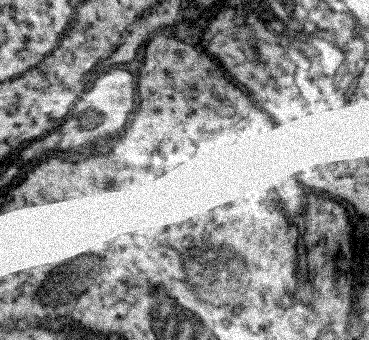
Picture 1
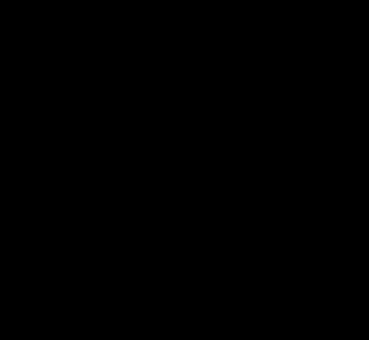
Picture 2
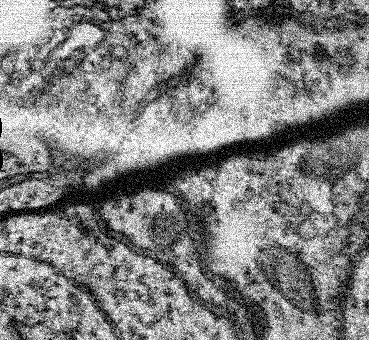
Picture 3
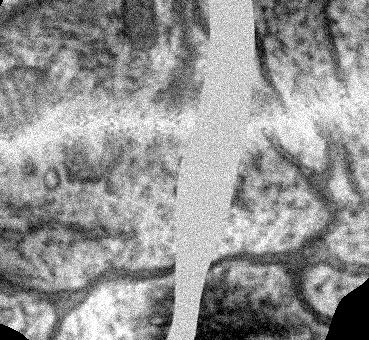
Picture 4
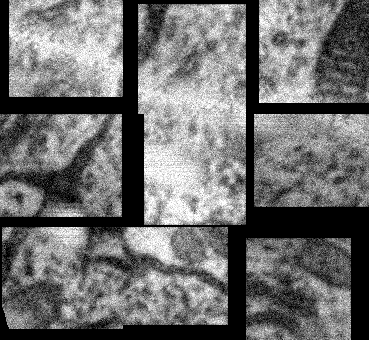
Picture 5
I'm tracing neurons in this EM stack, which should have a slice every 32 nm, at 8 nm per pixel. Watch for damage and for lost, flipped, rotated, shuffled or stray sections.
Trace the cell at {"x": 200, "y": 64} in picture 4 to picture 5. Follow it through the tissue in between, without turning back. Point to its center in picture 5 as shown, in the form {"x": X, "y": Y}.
{"x": 180, "y": 239}

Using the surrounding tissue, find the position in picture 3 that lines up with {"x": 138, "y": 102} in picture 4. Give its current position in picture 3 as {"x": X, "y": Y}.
{"x": 223, "y": 192}

